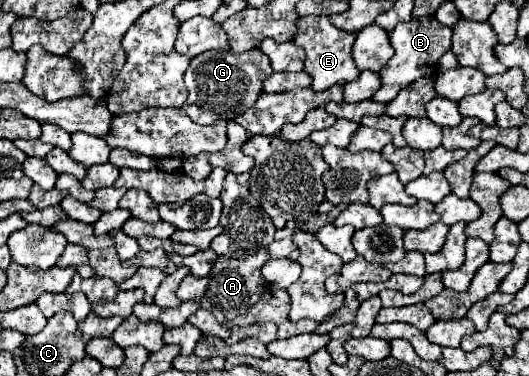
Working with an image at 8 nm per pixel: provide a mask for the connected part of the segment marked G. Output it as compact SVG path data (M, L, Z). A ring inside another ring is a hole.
M258 48L234 54L208 50L198 54L188 70L184 72L184 84L188 88L188 100L182 106L184 112L196 124L214 124L218 120L234 120L246 108L254 106L258 94L262 92L262 82L272 74L270 60Z

